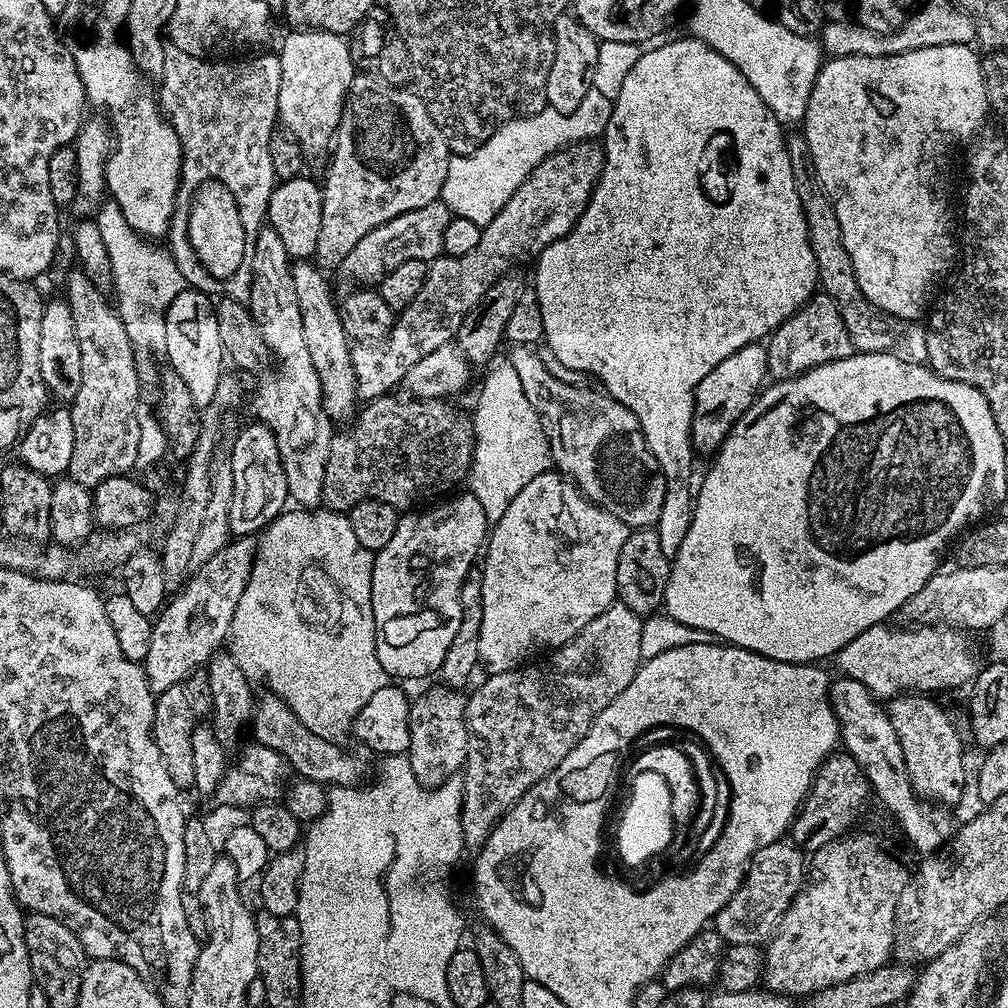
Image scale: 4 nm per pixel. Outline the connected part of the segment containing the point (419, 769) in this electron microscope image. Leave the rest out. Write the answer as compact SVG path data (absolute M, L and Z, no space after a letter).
M447 686L439 687L411 701L410 746L406 755L423 788L436 788L443 780L457 775L468 757L468 731L464 717L468 702L465 693Z

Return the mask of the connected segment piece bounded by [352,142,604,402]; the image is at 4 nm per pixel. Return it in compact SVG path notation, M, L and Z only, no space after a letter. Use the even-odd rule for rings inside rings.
M577 142L567 148L560 148L550 154L536 169L528 175L526 182L514 190L510 202L498 210L489 224L483 225L478 238L478 246L470 254L461 256L439 255L427 265L424 285L408 306L398 312L387 336L375 342L360 342L353 347L352 362L356 375L356 394L361 401L375 400L378 396L389 395L399 389L410 366L417 365L426 354L433 353L439 347L453 343L456 331L462 326L462 318L490 290L494 281L513 271L512 264L524 260L528 255L539 254L546 246L558 242L578 222L592 197L594 186L604 169L604 149L596 142Z

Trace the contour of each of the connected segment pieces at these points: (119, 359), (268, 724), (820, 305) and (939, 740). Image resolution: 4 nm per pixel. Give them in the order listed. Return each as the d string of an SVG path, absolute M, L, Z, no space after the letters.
M75 270L68 276L68 293L66 299L70 306L70 314L74 314L74 334L78 334L78 350L82 350L82 386L78 386L78 394L70 402L70 411L72 421L74 422L74 454L70 458L70 466L67 475L74 482L81 483L82 486L89 490L96 487L97 484L106 482L106 478L114 478L115 476L123 476L131 473L137 467L136 459L138 458L138 438L140 437L140 418L141 409L136 407L140 404L140 372L136 369L136 354L132 339L126 334L126 326L122 322L119 312L116 311L113 301L103 296L102 288L94 283L85 272Z
M265 694L256 701L252 709L250 725L251 739L262 746L270 746L270 750L278 750L288 763L289 769L297 777L313 780L325 786L344 786L356 776L356 760L348 752L340 749L341 745L334 740L327 740L314 734L294 714L294 710L280 696Z
M817 294L809 298L786 322L782 322L767 341L768 376L773 381L794 380L823 364L853 355L852 339L842 322L834 298Z
M905 694L895 697L887 705L886 711L894 726L894 734L898 734L898 742L902 742L902 758L906 758L906 770L912 779L917 796L940 806L956 804L964 796L964 779L968 772L964 769L964 744L960 741L960 732L948 712L939 704L939 699L928 694Z

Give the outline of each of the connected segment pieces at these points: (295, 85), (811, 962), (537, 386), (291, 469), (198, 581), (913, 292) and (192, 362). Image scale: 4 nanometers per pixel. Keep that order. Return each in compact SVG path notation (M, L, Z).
M314 28L289 33L278 49L282 66L278 120L290 134L294 134L305 157L323 157L334 143L336 126L344 109L344 95L350 90L352 79L358 75L358 68L352 65L352 52L345 37L333 32L317 32Z
M855 832L826 842L811 853L811 879L780 917L778 931L763 949L762 984L767 991L807 998L826 986L870 974L893 959L896 911L910 872L880 845L878 837Z
M517 344L507 350L507 363L514 366L514 371L522 381L522 391L526 394L530 406L534 406L544 427L555 471L568 477L587 500L614 514L629 529L653 527L662 512L663 499L666 498L666 478L654 454L650 454L646 446L638 418L634 418L634 414L626 410L626 406L622 406L622 402L603 391L595 392L592 388L579 388L576 384L567 384L566 381L559 380L552 373L553 369L545 364L543 355L537 352L536 356L535 347Z
M267 226L261 228L254 242L252 285L247 305L262 334L265 349L271 359L272 356L276 359L276 369L265 371L256 384L256 397L252 400L256 407L255 419L265 424L278 442L289 497L293 501L296 499L301 509L312 510L322 501L322 478L326 478L326 458L330 458L334 421L322 406L318 374L314 362L310 362L310 350L306 350L302 312L298 310L298 296L294 294L292 264L286 246L282 246L282 238L278 238L276 231Z
M237 536L228 541L210 562L206 562L201 568L195 569L184 582L184 587L175 593L165 603L162 611L155 617L150 634L150 650L146 650L146 658L142 667L150 690L159 693L162 690L170 690L170 686L178 686L187 680L189 674L196 668L207 665L213 653L219 651L229 639L234 622L234 610L238 610L238 598L242 598L242 590L246 590L246 582L250 578L252 564L256 561L257 541L252 536Z
M966 44L878 58L833 56L821 63L814 90L810 90L802 135L810 146L820 184L838 214L838 230L842 230L842 246L850 254L854 278L872 305L900 322L916 322L925 315L936 287L958 260L958 240L952 237L940 171L948 152L959 144L967 145L983 129L984 115L989 115L981 59L981 53Z
M188 286L185 287L182 294L178 294L178 298L174 298L174 302L170 302L170 306L166 310L166 346L163 355L168 356L168 364L173 368L171 371L174 376L184 382L187 390L190 390L190 397L195 406L200 410L210 407L214 402L214 393L218 391L220 377L226 372L226 368L224 368L226 357L222 337L218 334L216 310L209 293L199 292L197 288Z

